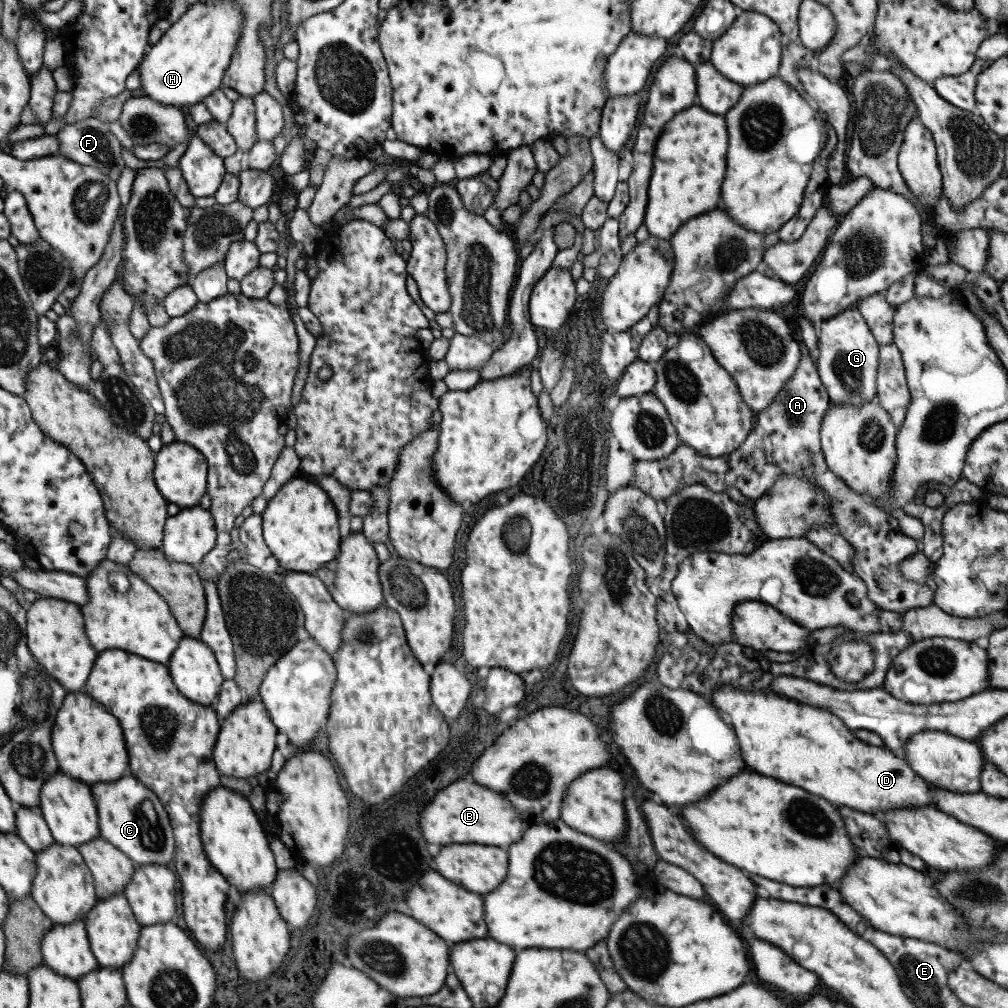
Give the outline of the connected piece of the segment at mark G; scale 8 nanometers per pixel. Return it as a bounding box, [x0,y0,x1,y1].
[814,307,878,406]

